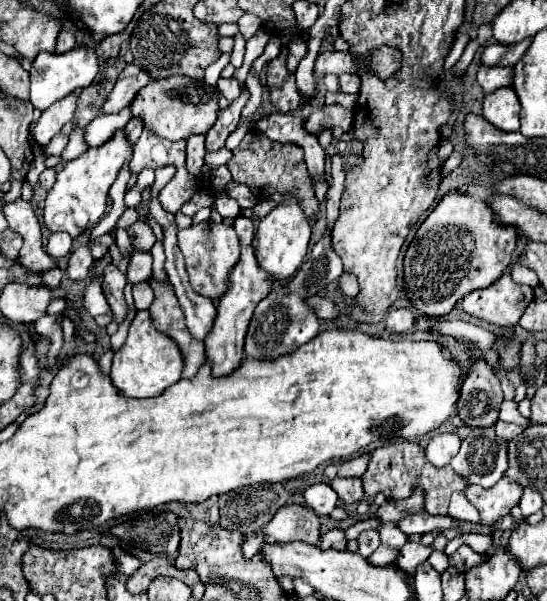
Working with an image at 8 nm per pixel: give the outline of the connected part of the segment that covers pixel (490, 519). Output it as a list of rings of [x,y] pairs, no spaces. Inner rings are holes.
[[[502,477],[502,481],[498,481],[490,489],[468,485],[466,497],[478,509],[482,525],[492,525],[498,517],[510,513],[510,509],[518,505],[522,497],[522,485],[516,485],[516,481],[508,481],[508,477]]]

